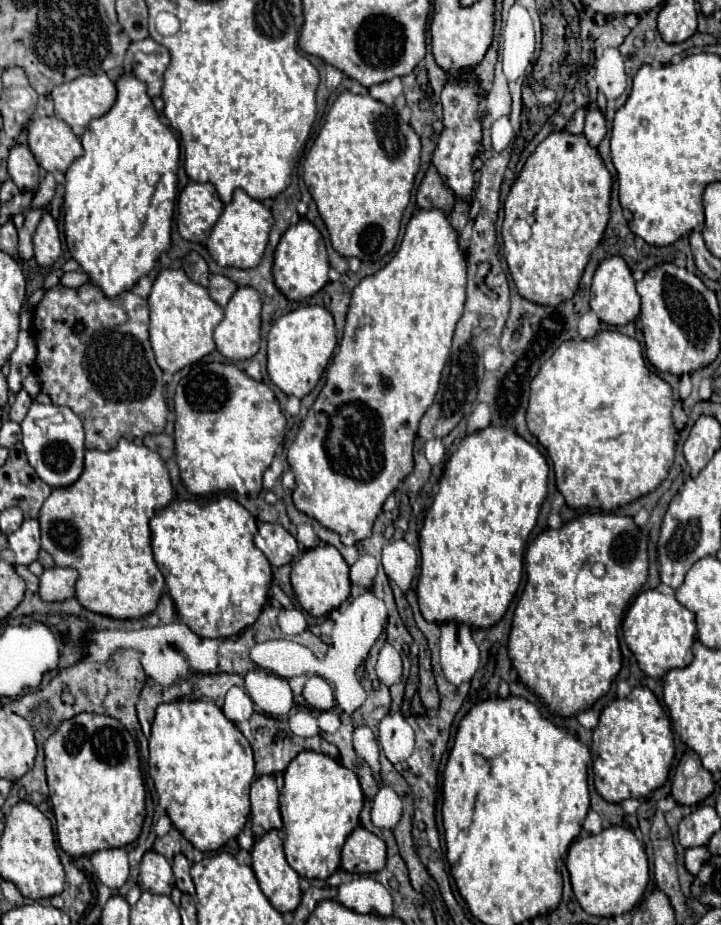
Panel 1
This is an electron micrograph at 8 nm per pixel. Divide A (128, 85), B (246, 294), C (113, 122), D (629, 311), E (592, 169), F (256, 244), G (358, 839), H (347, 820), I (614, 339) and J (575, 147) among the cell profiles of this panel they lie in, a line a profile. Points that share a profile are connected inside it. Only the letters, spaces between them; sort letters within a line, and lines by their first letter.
A C
B
D
E J
F
G
H
I

